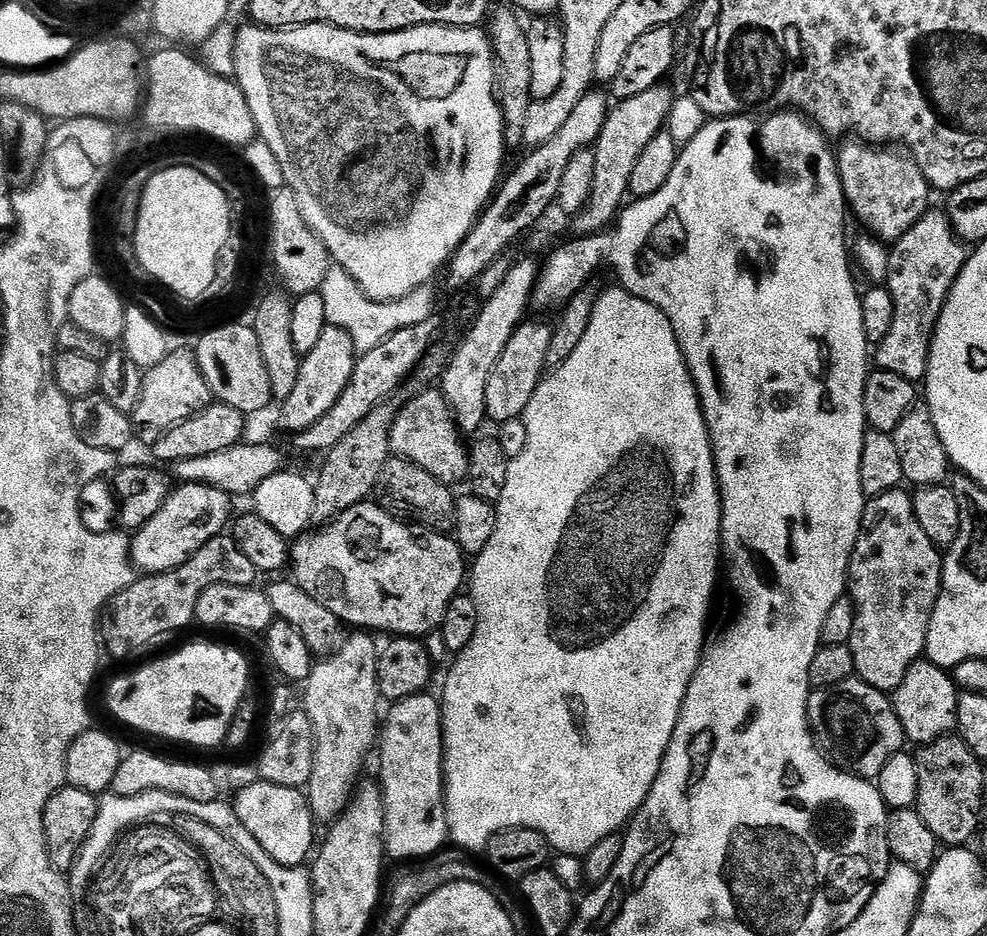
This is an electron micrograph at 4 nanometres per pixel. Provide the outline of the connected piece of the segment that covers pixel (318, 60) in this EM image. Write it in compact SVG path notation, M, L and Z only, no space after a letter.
M251 22L245 24L245 28L241 27L236 34L234 79L244 91L259 139L274 152L282 168L285 185L298 198L302 218L306 218L314 234L318 234L333 261L343 267L372 300L398 300L427 285L432 280L431 276L439 268L441 271L458 246L462 246L481 212L488 207L488 201L505 171L504 116L500 112L498 89L494 83L492 43L488 40L487 31L476 26L453 28L442 24L422 24L418 28L405 28L402 32L373 34L351 32L333 24L302 24L295 28L260 28Z

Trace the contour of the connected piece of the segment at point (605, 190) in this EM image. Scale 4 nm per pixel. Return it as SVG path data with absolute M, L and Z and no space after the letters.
M661 82L643 94L634 94L634 98L619 101L609 111L602 134L594 145L594 186L590 190L588 205L574 218L581 237L603 233L619 217L625 203L624 196L629 195L631 174L638 165L639 156L652 138L665 131L674 99L674 92L666 85Z

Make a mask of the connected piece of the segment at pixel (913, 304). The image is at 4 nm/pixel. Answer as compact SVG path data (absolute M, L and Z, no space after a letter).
M944 210L924 212L922 218L891 245L886 286L894 298L894 323L890 334L874 348L874 364L879 371L902 374L902 378L913 382L927 377L932 335L946 306L946 298L969 255L965 241L957 236Z

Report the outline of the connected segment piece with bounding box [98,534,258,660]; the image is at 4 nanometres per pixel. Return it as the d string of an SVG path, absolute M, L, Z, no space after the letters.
M221 534L210 538L202 550L198 550L182 566L178 566L169 572L157 572L155 574L144 574L133 579L131 586L123 588L112 601L104 605L103 613L98 621L98 631L102 641L102 648L116 660L128 660L136 656L147 644L168 636L171 632L180 632L183 628L193 627L196 618L196 607L198 598L210 586L215 584L229 584L230 586L252 586L257 583L258 573L254 565L238 550L238 542L234 542L231 534Z

